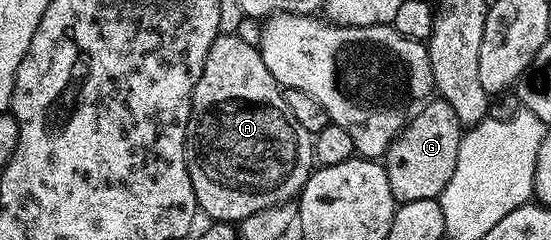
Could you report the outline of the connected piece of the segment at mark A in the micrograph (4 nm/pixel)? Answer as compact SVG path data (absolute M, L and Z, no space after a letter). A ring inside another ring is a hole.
M221 34L216 38L213 42L213 46L209 46L209 58L205 58L205 66L201 70L201 78L197 82L197 86L193 90L193 94L191 95L191 113L189 114L189 122L187 123L187 169L189 170L189 178L193 182L193 194L195 195L195 202L200 213L203 212L215 222L238 222L244 220L245 218L249 218L249 214L257 214L261 210L269 210L273 206L277 206L278 204L286 204L288 202L294 201L296 197L298 197L299 193L303 191L303 187L305 186L305 182L311 177L313 171L313 165L315 164L315 149L313 147L313 136L312 133L307 132L305 130L305 126L301 126L301 122L297 122L297 118L293 118L293 114L289 110L289 106L285 102L285 98L283 97L282 91L279 87L279 83L273 78L273 74L269 74L269 70L265 66L265 62L261 58L261 54L259 53L258 47L254 43L251 44L247 40L242 40L242 35L239 34Z

